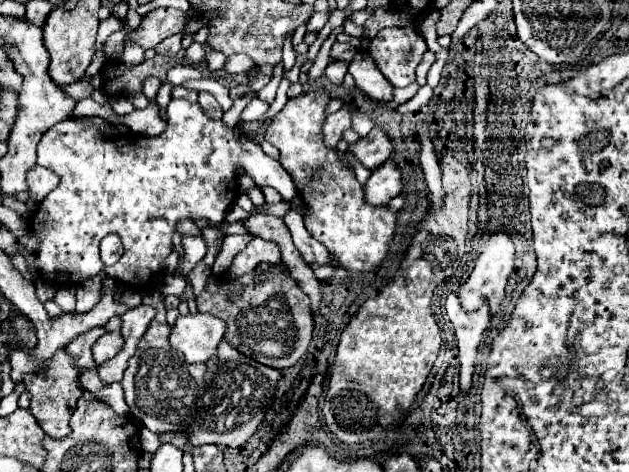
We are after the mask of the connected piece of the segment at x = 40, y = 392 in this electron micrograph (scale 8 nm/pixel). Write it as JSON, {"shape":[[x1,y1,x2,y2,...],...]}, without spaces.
{"shape":[[60,347,56,355,50,359,50,363,46,365,46,371,28,373,22,379,26,391,30,393,30,413,44,429,44,433,54,439,62,439,70,433,70,417,76,409,76,401,82,397,84,391,78,383,78,377,80,377,80,369,74,365,74,357,66,351,66,347]]}

